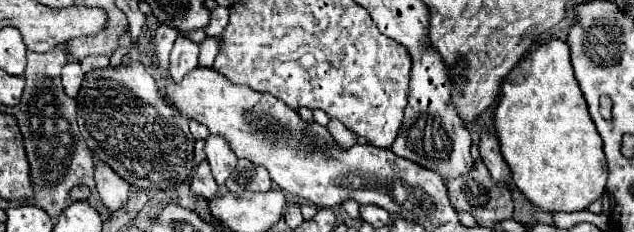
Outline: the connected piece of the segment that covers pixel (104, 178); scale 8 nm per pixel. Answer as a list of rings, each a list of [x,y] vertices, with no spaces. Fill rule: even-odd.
[[[97,165],[97,191],[111,213],[117,213],[131,195],[131,185],[125,183],[111,167]]]

